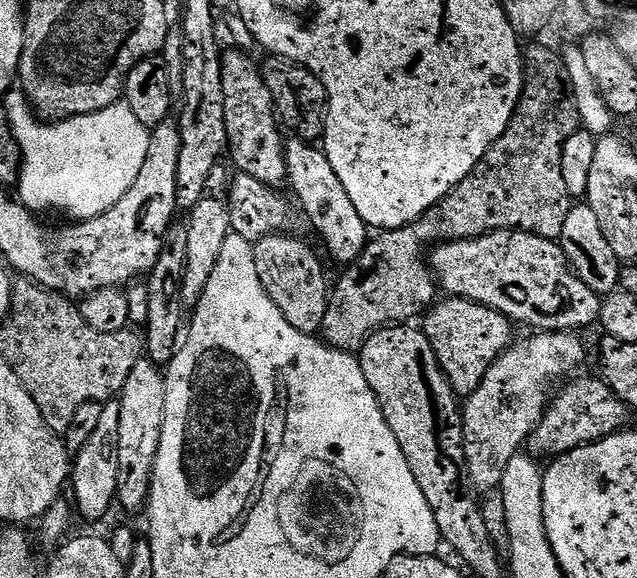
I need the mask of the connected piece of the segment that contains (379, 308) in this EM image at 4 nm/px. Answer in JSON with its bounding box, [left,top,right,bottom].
[320,44,582,354]

